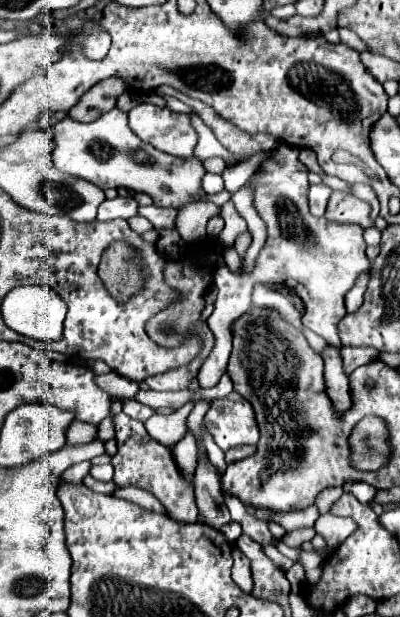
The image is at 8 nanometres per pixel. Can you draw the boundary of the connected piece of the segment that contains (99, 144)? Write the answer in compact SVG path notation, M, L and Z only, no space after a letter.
M118 108L88 124L76 122L72 118L60 120L54 128L54 142L54 160L58 170L84 178L102 190L128 188L134 192L144 192L154 200L156 206L176 210L206 198L206 192L202 190L202 176L206 174L204 162L196 156L178 158L142 142L134 130L130 130L128 114Z

